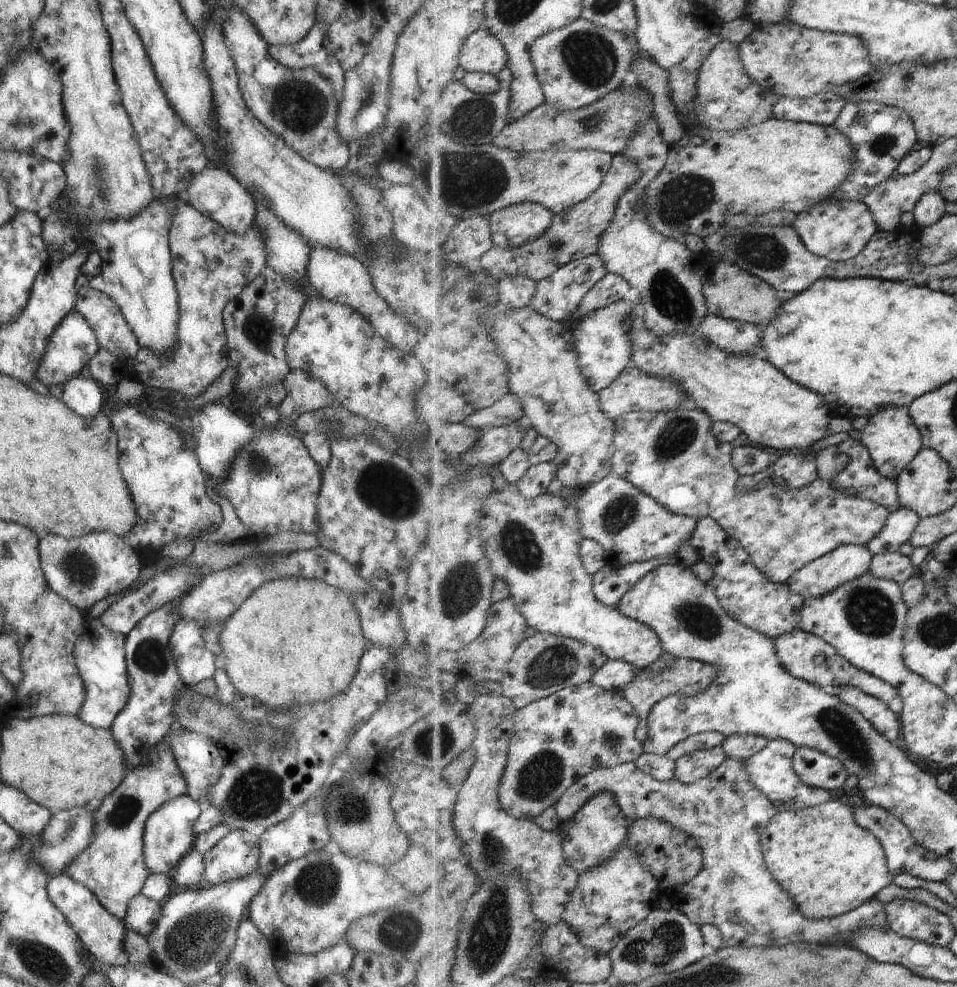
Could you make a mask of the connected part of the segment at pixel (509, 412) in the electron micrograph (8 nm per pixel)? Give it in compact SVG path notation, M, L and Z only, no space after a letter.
M509 392L493 406L479 409L464 423L483 432L490 428L509 426L523 418L526 418L524 405L521 404L520 398L516 394Z

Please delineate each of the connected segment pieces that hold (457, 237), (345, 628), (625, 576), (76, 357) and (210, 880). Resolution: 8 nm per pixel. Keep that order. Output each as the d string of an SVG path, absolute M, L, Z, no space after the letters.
M473 217L461 220L452 230L452 234L444 246L444 251L449 262L460 266L473 266L477 265L480 258L483 258L483 255L488 253L494 246L488 217Z
M281 577L258 586L246 596L218 631L221 652L216 664L227 673L239 695L256 698L274 711L324 701L344 691L353 678L365 644L351 595L323 581L294 577Z
M659 557L622 567L607 564L593 575L592 590L603 604L617 606L623 595L641 578L667 562L667 559Z
M69 311L48 336L44 355L36 368L36 380L46 387L51 384L63 384L69 377L79 374L81 368L89 362L99 347L96 334L88 320L78 312Z
M231 829L202 854L203 884L214 885L249 874L258 868L258 836L246 830Z

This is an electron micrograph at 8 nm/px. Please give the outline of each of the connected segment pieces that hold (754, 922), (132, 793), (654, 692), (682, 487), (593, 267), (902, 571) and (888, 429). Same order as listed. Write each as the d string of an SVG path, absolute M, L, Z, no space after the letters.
M728 757L709 776L688 785L676 778L670 781L658 781L656 777L649 776L649 773L637 768L634 763L625 763L613 768L598 768L579 779L554 806L560 822L571 820L585 804L604 791L615 797L625 818L634 822L637 819L653 817L672 824L696 840L703 851L704 867L691 882L685 883L680 888L674 907L685 913L695 924L715 925L721 932L724 944L727 940L731 946L785 946L789 942L799 942L799 940L823 942L837 935L843 935L844 940L847 940L850 932L860 930L865 925L889 927L885 905L876 898L854 911L835 918L809 919L803 916L794 898L782 887L782 884L778 883L778 880L774 879L764 859L761 846L762 834L779 810L775 808L769 797L753 784L743 759Z
M165 740L159 741L147 754L149 758L144 763L132 768L107 796L95 804L92 812L94 820L92 841L62 870L63 874L70 879L88 888L95 895L99 904L120 921L125 916L129 899L140 892L144 880L150 873L150 870L145 866L142 853L145 819L160 804L176 796L186 794L186 782L178 770L171 747Z
M679 659L676 663L661 673L653 675L647 669L642 670L638 677L631 681L623 692L624 697L631 702L637 709L640 723L637 727L637 738L643 742L648 735L647 718L653 710L655 704L661 699L671 697L673 695L684 695L685 697L696 697L704 693L712 684L716 682L720 675L720 668L714 664L709 664L695 659Z
M689 405L687 407L677 409L676 411L631 411L620 416L616 420L616 435L613 437L613 454L612 454L612 472L621 478L626 478L631 484L636 485L637 488L643 489L646 493L651 495L654 499L660 501L665 508L671 509L674 513L681 515L687 515L697 519L703 517L713 517L719 524L728 531L728 534L736 538L745 547L745 550L751 555L752 563L756 565L758 569L765 576L768 576L770 581L777 583L786 583L792 576L799 572L802 568L805 568L809 563L814 560L833 552L836 548L843 545L865 545L869 541L872 541L881 530L884 529L887 519L891 516L892 512L877 504L876 502L870 501L869 499L862 499L853 495L846 495L843 491L837 489L833 482L817 479L813 484L802 489L786 489L781 485L775 486L774 484L768 487L763 487L758 491L752 493L743 492L738 488L738 480L741 478L740 472L733 466L732 463L732 452L733 444L726 443L717 438L712 428L714 420L712 416L709 416L708 412L700 409L697 406Z
M599 253L570 262L567 266L561 267L554 275L549 274L549 278L538 282L532 308L551 320L564 322L577 310L588 292L608 274L608 268Z
M899 551L874 555L870 572L877 578L895 581L900 585L919 574L912 557L905 556Z
M895 405L883 407L874 417L871 417L866 429L861 431L860 440L870 450L875 468L884 477L895 480L924 448L920 428L917 428L913 422L909 409Z

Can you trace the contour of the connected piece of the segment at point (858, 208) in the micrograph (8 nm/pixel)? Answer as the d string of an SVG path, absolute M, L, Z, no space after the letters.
M837 197L821 201L808 211L799 213L792 227L800 233L801 240L811 252L832 261L848 261L860 255L879 231L879 225L865 201L848 201Z

